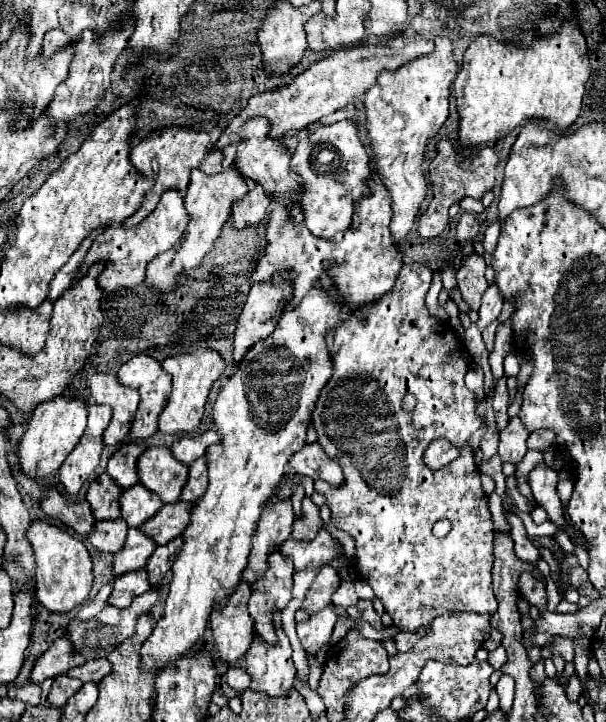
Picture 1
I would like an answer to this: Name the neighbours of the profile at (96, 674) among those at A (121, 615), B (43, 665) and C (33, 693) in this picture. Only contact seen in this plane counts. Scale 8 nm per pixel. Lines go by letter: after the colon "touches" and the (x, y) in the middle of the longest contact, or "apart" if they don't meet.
A: touches (96, 657)
B: touches (76, 666)
C: apart

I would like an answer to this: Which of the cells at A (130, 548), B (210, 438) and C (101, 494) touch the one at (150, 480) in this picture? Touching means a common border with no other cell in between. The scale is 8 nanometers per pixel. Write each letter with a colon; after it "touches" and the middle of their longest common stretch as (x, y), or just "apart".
A: apart
B: touches (176, 457)
C: apart

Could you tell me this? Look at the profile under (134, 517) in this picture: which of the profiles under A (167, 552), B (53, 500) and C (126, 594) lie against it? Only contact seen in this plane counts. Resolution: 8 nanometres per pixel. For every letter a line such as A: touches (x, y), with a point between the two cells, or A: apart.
A: apart
B: apart
C: apart

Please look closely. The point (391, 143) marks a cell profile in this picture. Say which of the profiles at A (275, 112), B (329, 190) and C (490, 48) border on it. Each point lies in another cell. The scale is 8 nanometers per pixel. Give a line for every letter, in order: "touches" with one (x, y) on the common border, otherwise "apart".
A: touches (371, 87)
B: touches (368, 155)
C: touches (456, 75)

